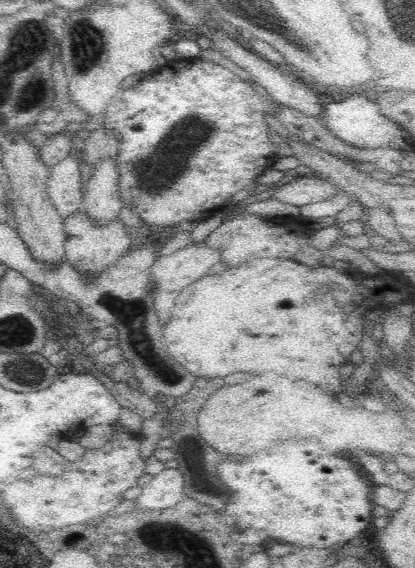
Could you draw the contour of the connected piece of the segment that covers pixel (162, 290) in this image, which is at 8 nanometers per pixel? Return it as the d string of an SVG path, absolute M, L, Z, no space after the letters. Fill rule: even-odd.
M189 242L184 248L169 255L159 255L155 263L151 265L150 272L154 276L154 306L161 323L166 323L171 317L171 309L175 307L177 296L183 287L191 285L199 277L203 277L215 263L220 263L218 249L207 247L204 242Z

